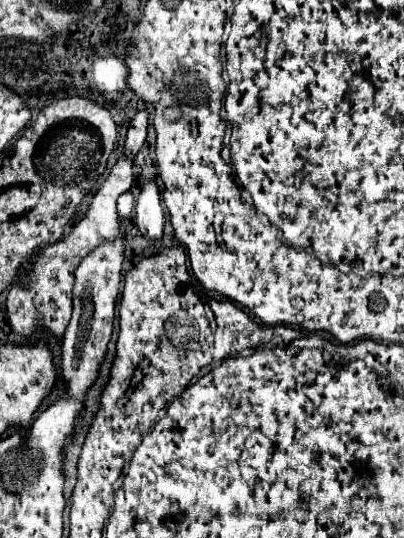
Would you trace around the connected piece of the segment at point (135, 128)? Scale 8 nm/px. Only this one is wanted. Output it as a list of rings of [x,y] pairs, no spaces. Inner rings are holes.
[[[139,111],[127,129],[125,157],[135,159],[135,155],[139,153],[139,149],[145,143],[145,137],[147,137],[147,111]]]

